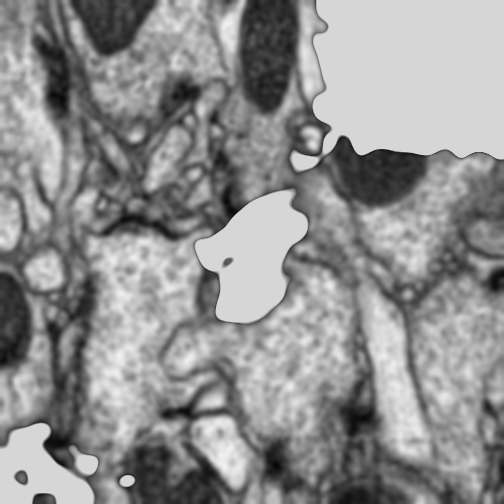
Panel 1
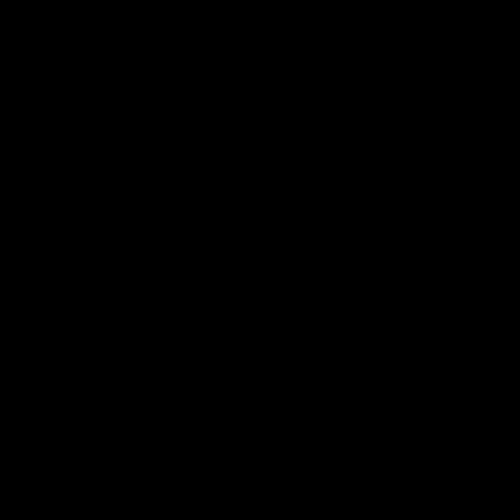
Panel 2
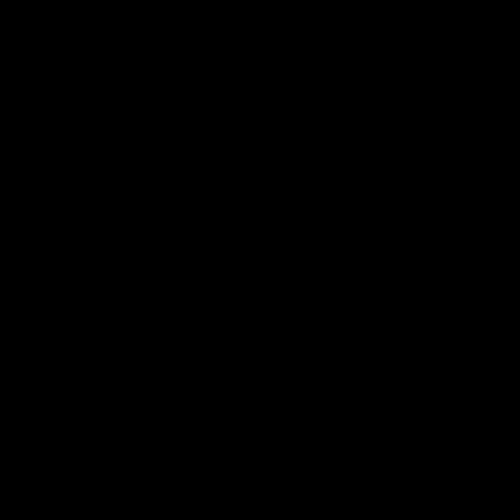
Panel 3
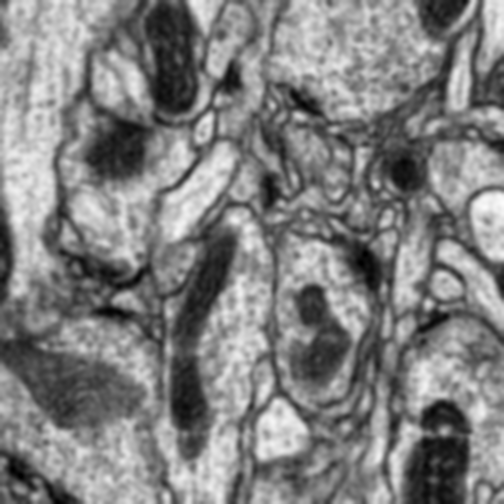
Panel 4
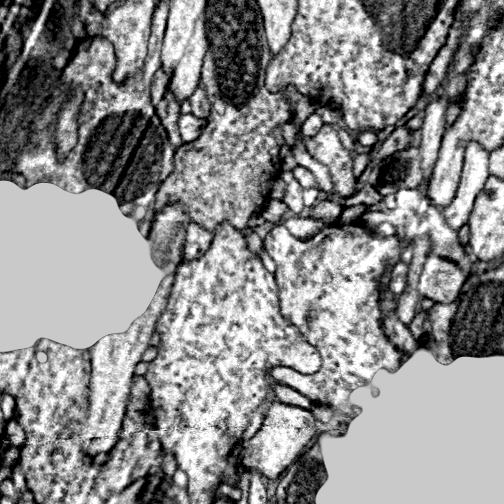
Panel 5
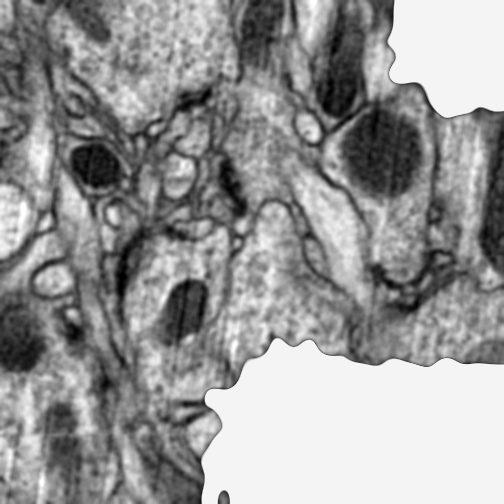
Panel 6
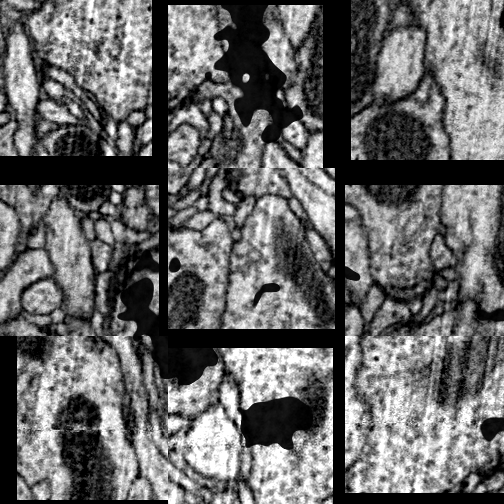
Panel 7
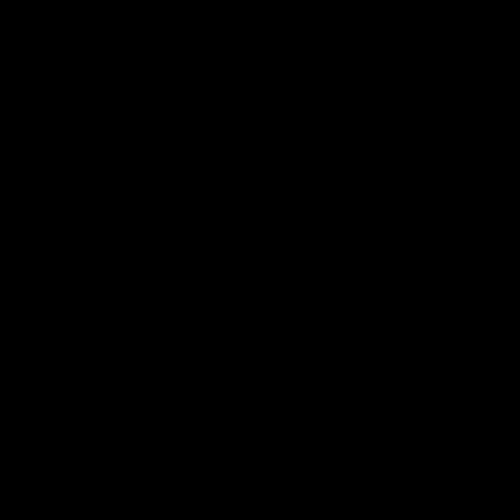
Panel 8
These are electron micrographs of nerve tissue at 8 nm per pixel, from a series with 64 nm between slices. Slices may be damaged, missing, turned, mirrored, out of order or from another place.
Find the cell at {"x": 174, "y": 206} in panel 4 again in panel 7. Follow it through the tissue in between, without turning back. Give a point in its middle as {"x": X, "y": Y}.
{"x": 330, "y": 211}

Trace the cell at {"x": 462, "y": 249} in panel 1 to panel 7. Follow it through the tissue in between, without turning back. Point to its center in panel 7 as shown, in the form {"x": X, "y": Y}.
{"x": 440, "y": 257}

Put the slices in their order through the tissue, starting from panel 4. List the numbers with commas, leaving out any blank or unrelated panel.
4, 7, 6, 5, 1

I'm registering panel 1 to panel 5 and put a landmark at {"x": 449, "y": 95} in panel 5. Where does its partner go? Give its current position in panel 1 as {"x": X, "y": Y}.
{"x": 61, "y": 94}

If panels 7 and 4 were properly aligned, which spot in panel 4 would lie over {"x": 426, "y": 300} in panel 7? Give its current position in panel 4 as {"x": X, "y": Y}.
{"x": 91, "y": 287}

